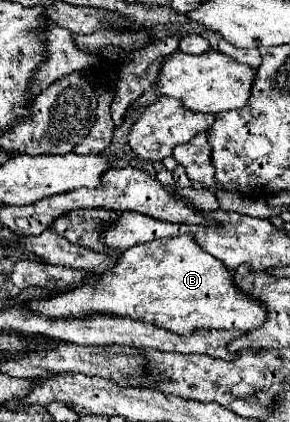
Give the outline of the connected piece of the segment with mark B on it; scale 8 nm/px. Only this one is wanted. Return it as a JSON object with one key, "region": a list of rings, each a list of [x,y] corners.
{"region":[[[175,236],[155,242],[145,242],[131,246],[121,254],[113,270],[109,274],[99,274],[95,286],[79,286],[73,292],[65,292],[61,296],[29,300],[25,310],[33,314],[41,314],[45,318],[85,318],[89,314],[117,314],[121,318],[137,318],[143,322],[151,322],[155,326],[165,326],[165,330],[173,330],[175,334],[193,334],[197,330],[241,330],[249,332],[257,328],[265,320],[265,308],[257,304],[257,300],[241,294],[231,280],[231,272],[211,254],[199,250],[199,246],[189,236]]]}

